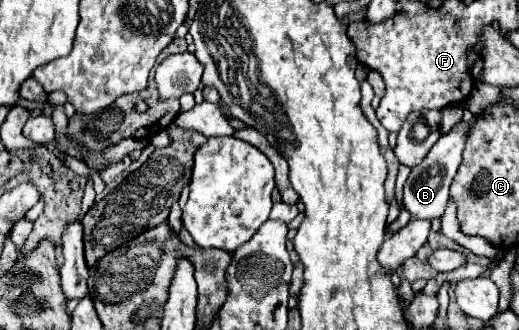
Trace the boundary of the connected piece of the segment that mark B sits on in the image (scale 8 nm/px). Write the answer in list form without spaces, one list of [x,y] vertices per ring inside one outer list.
[[[474,116],[470,122],[460,122],[456,124],[448,134],[444,134],[434,146],[432,150],[426,154],[426,158],[420,162],[420,166],[414,166],[406,184],[404,184],[404,206],[406,210],[410,210],[410,214],[414,218],[440,218],[446,210],[446,202],[448,202],[448,190],[450,184],[458,172],[458,166],[462,162],[462,152],[466,146],[466,140],[472,132],[472,124],[480,118]]]

